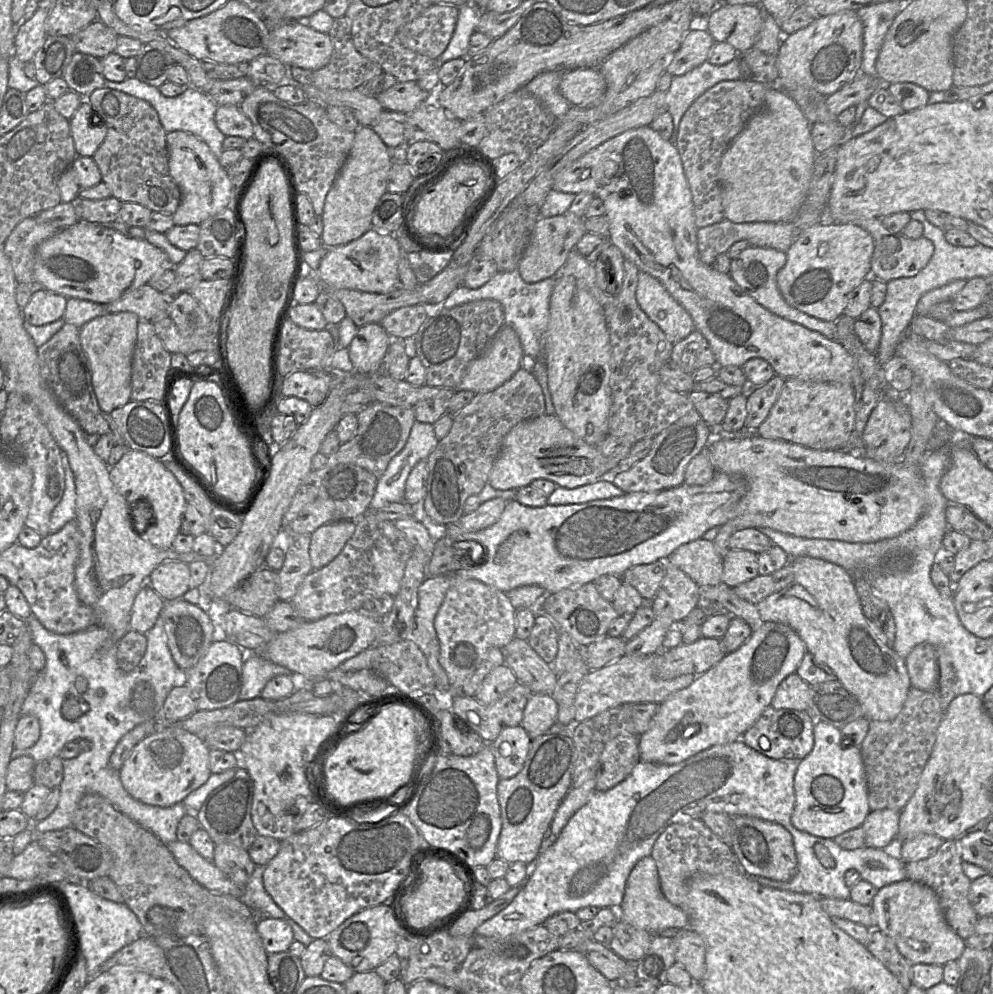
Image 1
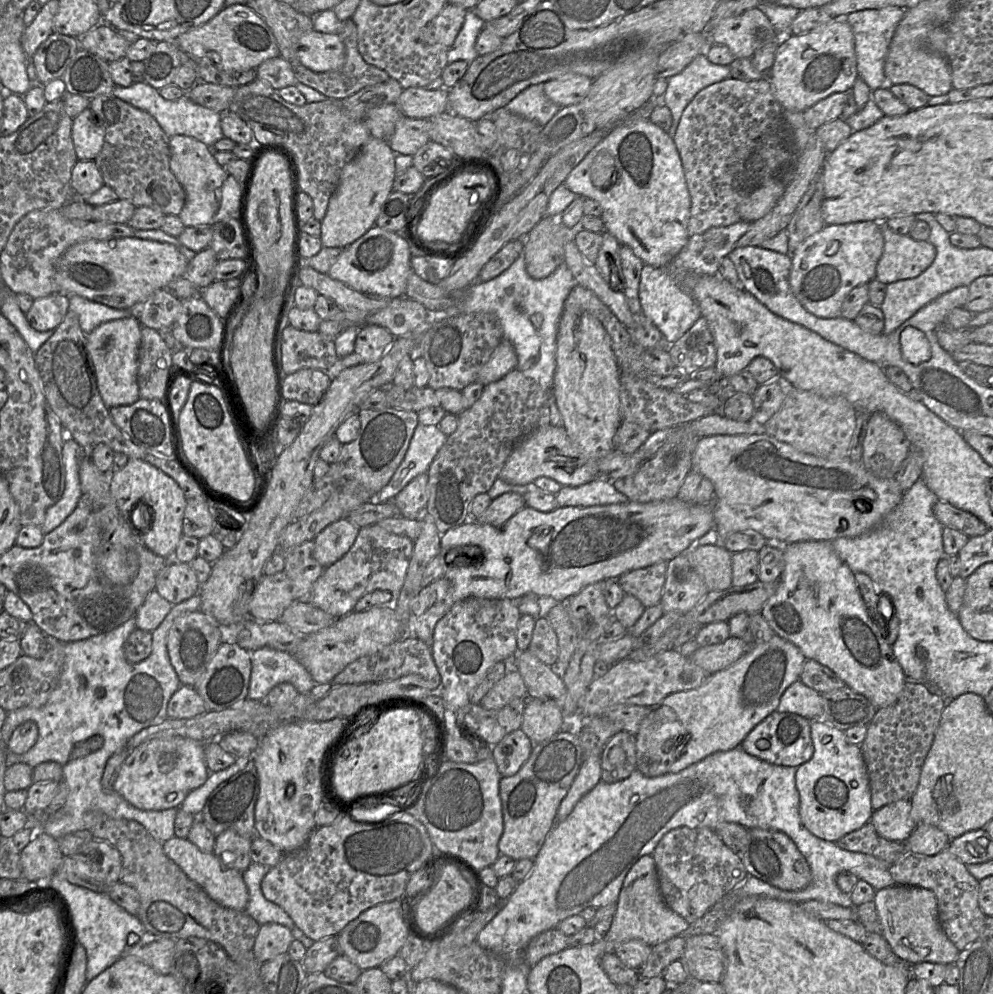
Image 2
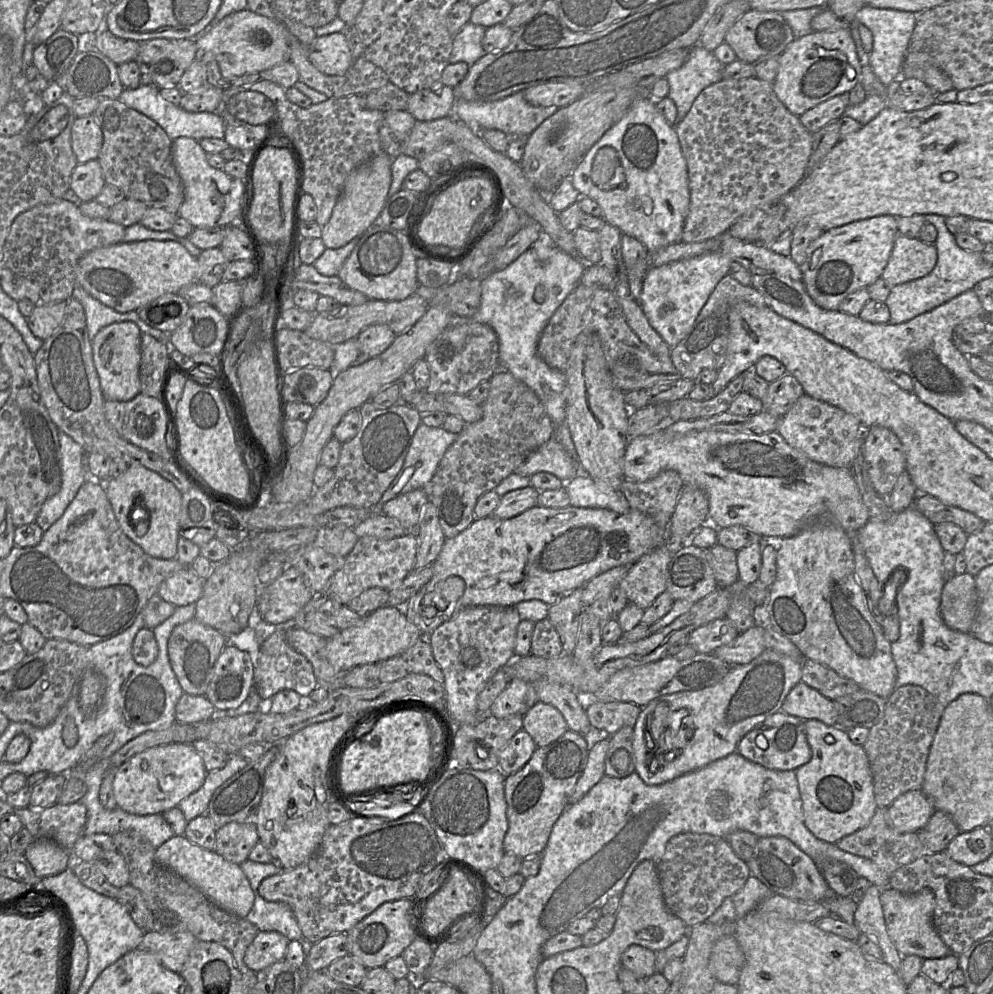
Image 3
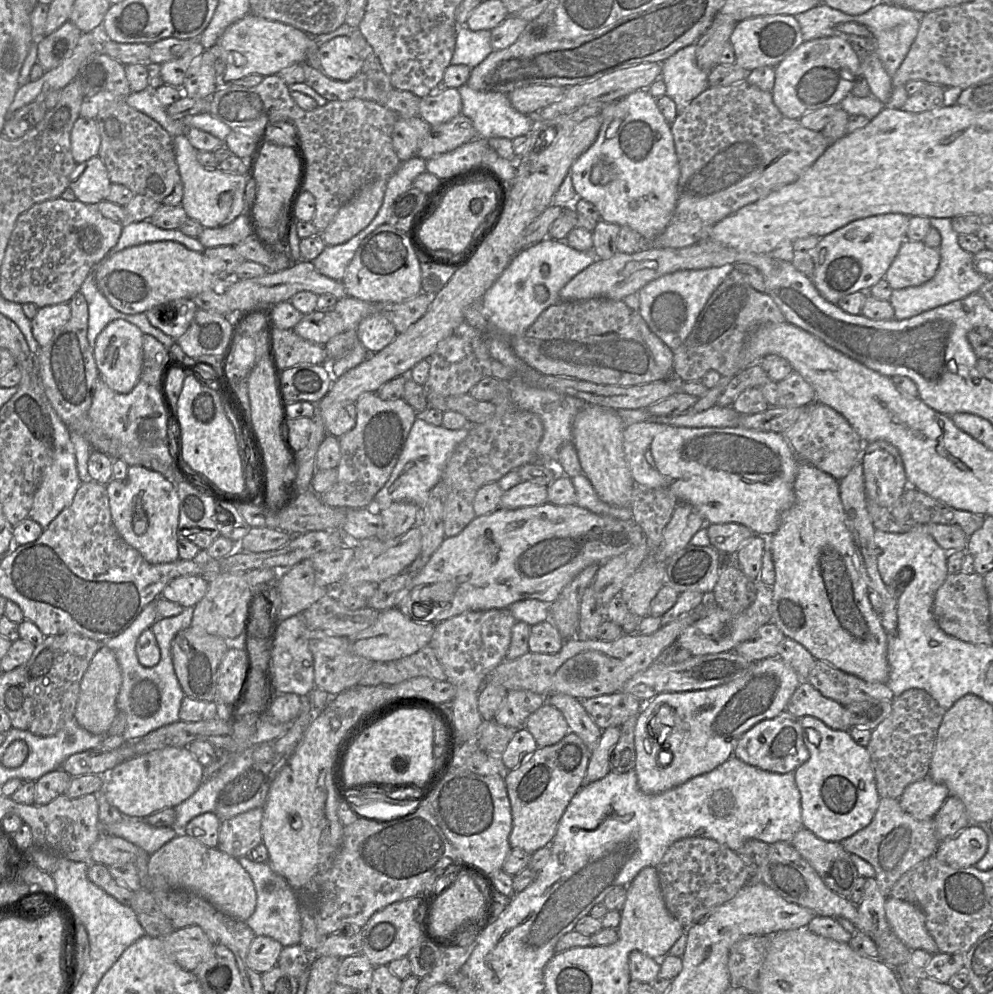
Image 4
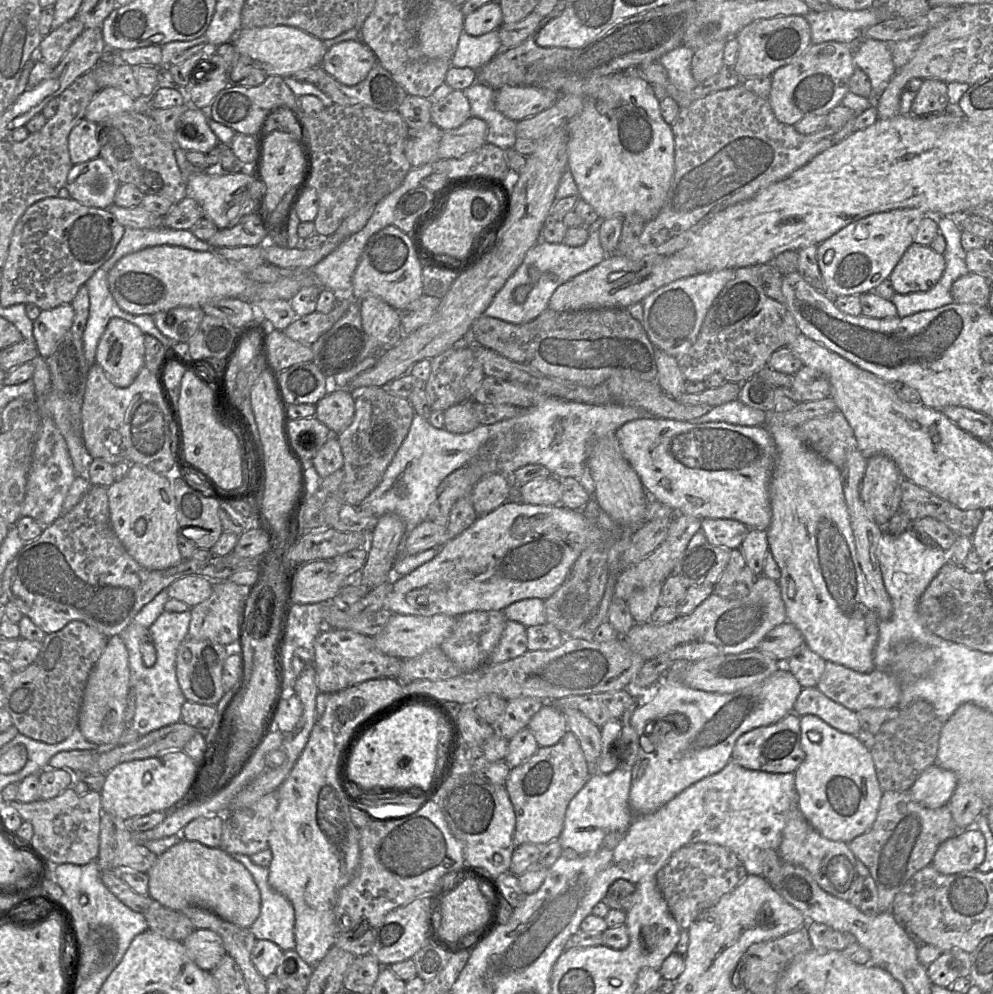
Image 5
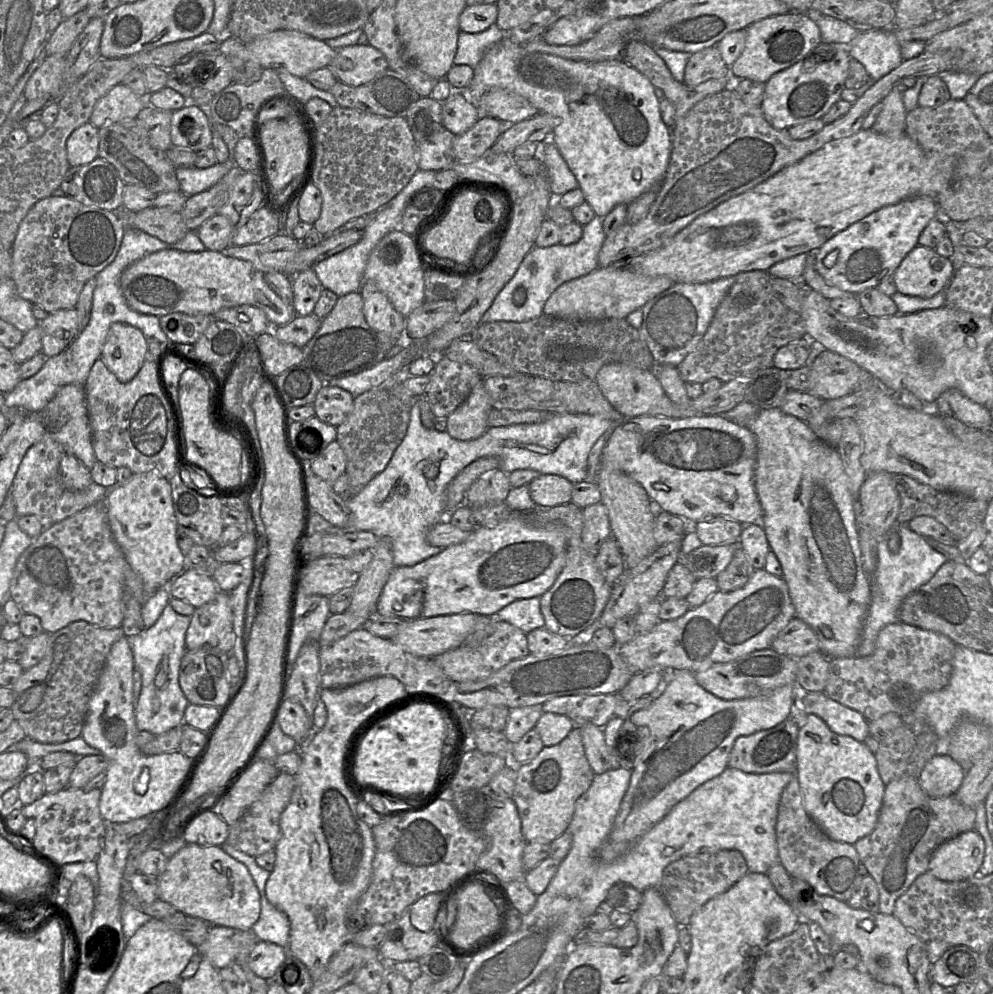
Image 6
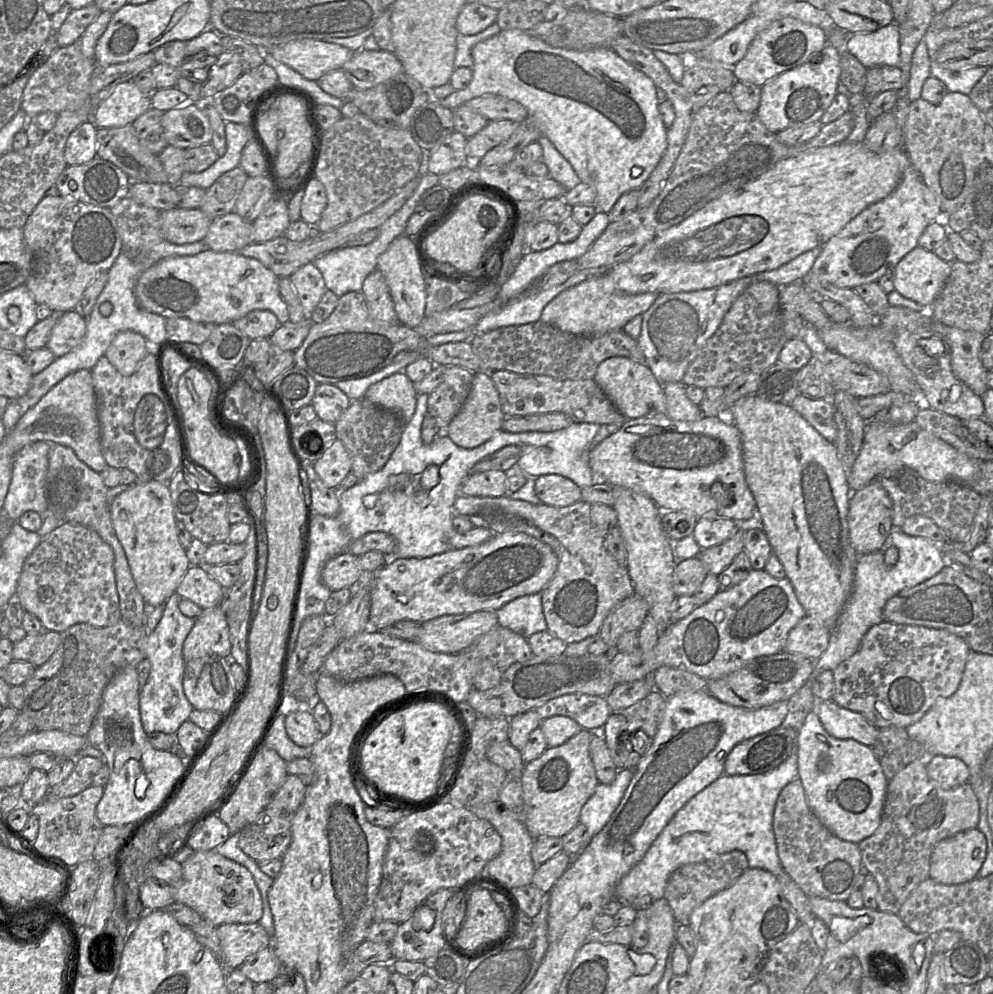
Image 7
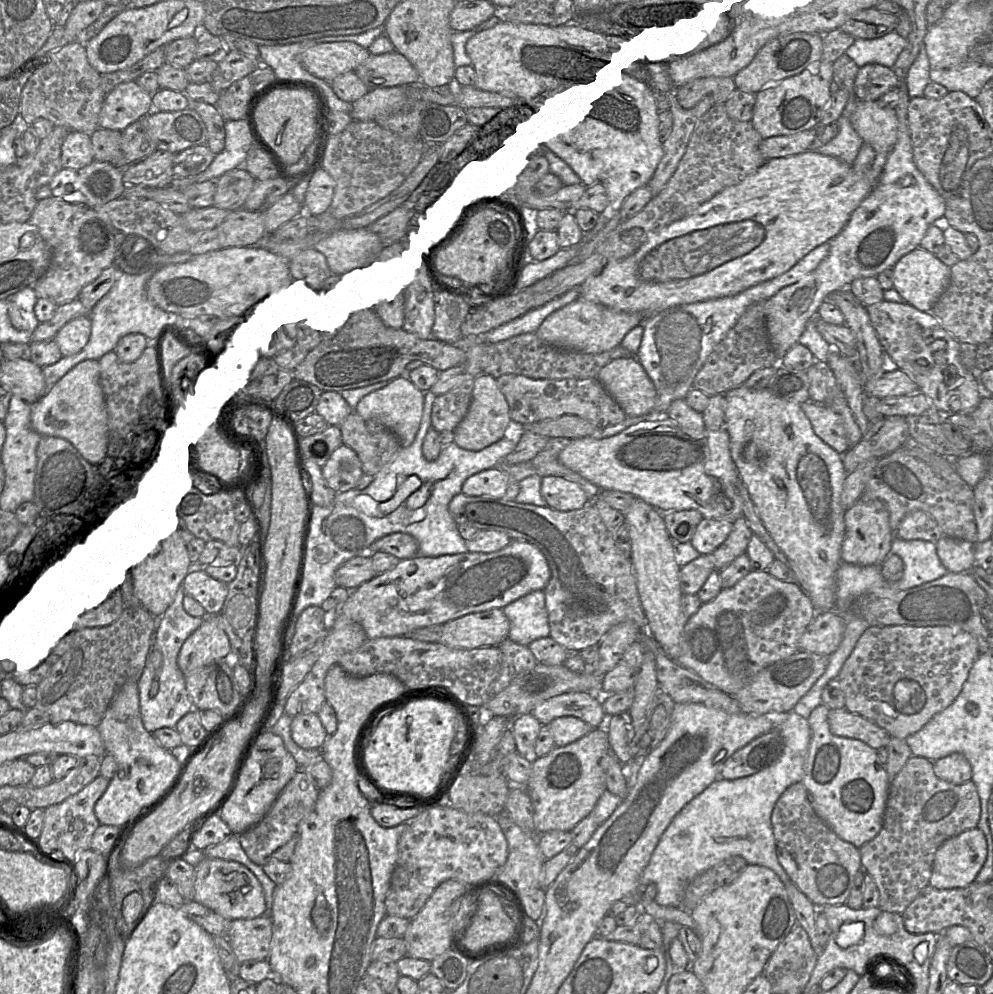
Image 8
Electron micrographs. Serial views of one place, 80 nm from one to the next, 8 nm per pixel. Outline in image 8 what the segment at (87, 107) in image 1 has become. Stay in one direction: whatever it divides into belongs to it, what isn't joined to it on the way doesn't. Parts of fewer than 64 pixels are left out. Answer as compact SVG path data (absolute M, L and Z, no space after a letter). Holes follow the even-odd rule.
M71 131L61 147L61 165L64 169L81 169L94 161L91 136Z

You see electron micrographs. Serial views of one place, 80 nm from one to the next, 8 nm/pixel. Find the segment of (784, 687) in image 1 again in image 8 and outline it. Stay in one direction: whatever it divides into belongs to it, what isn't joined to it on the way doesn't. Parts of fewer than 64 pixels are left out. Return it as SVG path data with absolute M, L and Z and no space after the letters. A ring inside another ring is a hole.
M845 708L830 709L828 724L832 734L861 740L875 750L886 748L891 739L891 735L886 730Z

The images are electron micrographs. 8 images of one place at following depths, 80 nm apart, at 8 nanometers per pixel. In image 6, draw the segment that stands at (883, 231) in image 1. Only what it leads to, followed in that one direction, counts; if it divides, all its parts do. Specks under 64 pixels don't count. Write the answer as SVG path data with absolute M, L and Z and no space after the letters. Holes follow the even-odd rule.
M916 245L893 273L896 289L906 296L931 298L946 289L954 266L935 249Z

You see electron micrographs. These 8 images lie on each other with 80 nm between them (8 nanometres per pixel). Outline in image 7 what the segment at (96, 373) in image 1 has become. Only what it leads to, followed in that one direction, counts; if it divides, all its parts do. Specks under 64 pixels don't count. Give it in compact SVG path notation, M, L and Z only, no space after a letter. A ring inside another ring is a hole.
M126 330L115 336L105 356L119 373L130 376L147 354L146 338L137 332Z

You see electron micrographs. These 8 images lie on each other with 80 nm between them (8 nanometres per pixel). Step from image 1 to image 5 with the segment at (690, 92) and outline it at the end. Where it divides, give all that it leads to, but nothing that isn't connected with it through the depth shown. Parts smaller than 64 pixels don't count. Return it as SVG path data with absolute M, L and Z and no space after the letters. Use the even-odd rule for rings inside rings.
M682 45L665 53L659 59L666 69L671 83L684 93L691 92L699 84L691 73L693 54L693 49Z

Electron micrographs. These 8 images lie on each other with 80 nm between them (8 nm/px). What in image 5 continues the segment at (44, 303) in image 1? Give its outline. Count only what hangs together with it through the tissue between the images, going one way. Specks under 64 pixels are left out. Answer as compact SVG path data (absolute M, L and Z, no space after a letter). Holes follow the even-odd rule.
M62 304L49 310L41 310L33 322L33 335L39 354L46 359L57 342L71 328L75 317L72 304Z

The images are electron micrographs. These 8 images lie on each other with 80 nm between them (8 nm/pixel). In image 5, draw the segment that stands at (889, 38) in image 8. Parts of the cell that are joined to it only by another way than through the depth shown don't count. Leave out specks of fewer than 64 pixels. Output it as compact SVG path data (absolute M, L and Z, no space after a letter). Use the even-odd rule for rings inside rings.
M864 38L859 49L853 54L853 60L855 66L860 67L869 77L876 100L898 70L893 63L889 43Z

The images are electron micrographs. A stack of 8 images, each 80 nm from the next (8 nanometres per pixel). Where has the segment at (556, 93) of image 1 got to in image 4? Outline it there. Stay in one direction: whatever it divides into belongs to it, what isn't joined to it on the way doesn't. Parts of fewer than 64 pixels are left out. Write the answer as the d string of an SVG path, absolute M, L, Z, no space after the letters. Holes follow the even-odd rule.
M466 84L458 91L462 100L461 114L472 121L478 137L513 140L531 131L535 118L518 112L507 94L477 91Z

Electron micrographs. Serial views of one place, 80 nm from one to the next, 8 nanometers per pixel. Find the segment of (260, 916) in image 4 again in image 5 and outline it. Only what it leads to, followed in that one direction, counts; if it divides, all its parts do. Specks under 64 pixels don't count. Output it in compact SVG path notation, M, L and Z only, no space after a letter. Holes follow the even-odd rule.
M235 853L231 856L250 872L260 891L261 910L249 927L250 932L256 940L270 940L283 951L294 950L294 908L286 897L270 887L269 868L255 865L246 855Z

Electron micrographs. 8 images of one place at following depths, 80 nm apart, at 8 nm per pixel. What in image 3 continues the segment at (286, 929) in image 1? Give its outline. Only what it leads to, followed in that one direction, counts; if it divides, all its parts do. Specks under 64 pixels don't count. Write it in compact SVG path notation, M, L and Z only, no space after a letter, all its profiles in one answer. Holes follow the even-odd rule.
M259 931L248 946L244 961L247 967L258 972L285 957L289 939L276 931Z

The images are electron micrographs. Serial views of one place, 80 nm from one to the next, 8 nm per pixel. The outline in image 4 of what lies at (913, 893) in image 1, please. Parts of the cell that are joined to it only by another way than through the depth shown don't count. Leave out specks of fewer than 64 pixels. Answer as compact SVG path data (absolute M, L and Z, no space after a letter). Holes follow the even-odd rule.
M886 898L885 914L895 935L911 950L922 949L932 955L939 953L938 946L925 925L925 915L915 904Z

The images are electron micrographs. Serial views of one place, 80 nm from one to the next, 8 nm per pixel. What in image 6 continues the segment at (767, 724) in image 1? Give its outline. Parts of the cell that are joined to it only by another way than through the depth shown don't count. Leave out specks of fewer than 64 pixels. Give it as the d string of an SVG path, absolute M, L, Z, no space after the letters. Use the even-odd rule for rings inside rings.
M788 717L773 728L738 737L730 752L728 767L746 773L793 772L796 777L796 753L799 725Z

